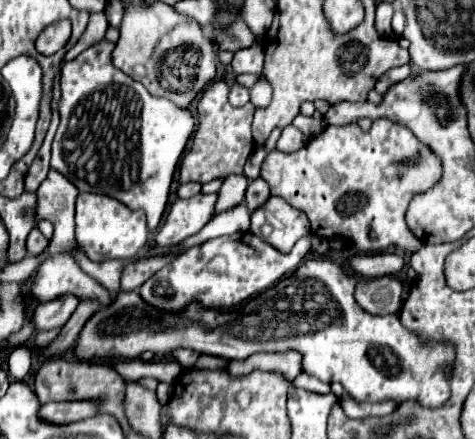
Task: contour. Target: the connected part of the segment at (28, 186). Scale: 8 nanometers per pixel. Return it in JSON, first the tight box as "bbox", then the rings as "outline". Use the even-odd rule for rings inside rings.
{"bbox":[25,130,55,192],"outline":[[[47,130],[51,132],[49,138],[43,140],[41,144],[41,150],[37,154],[37,158],[33,160],[27,176],[25,176],[25,192],[35,192],[39,188],[39,184],[45,180],[47,172],[49,172],[49,156],[51,156],[51,142],[53,142],[53,136],[55,136],[55,130]]]}

